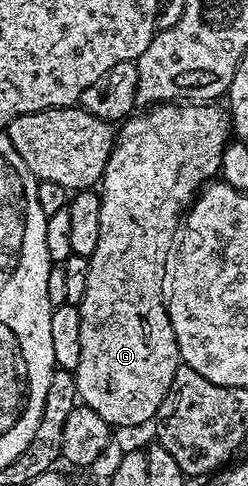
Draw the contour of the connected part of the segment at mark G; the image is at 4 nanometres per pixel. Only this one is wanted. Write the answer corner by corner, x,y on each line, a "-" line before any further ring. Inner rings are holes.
157,104
141,115
130,117
116,135
105,175
100,180
99,244
88,258
87,292
79,307
79,368
75,377
78,399
87,408
99,412
110,427
152,423
159,404
163,404
163,396
171,388
171,380
175,380
177,367
182,365
169,319
167,271
183,215
202,187
218,177
225,147
231,141
231,119
219,107
217,104

